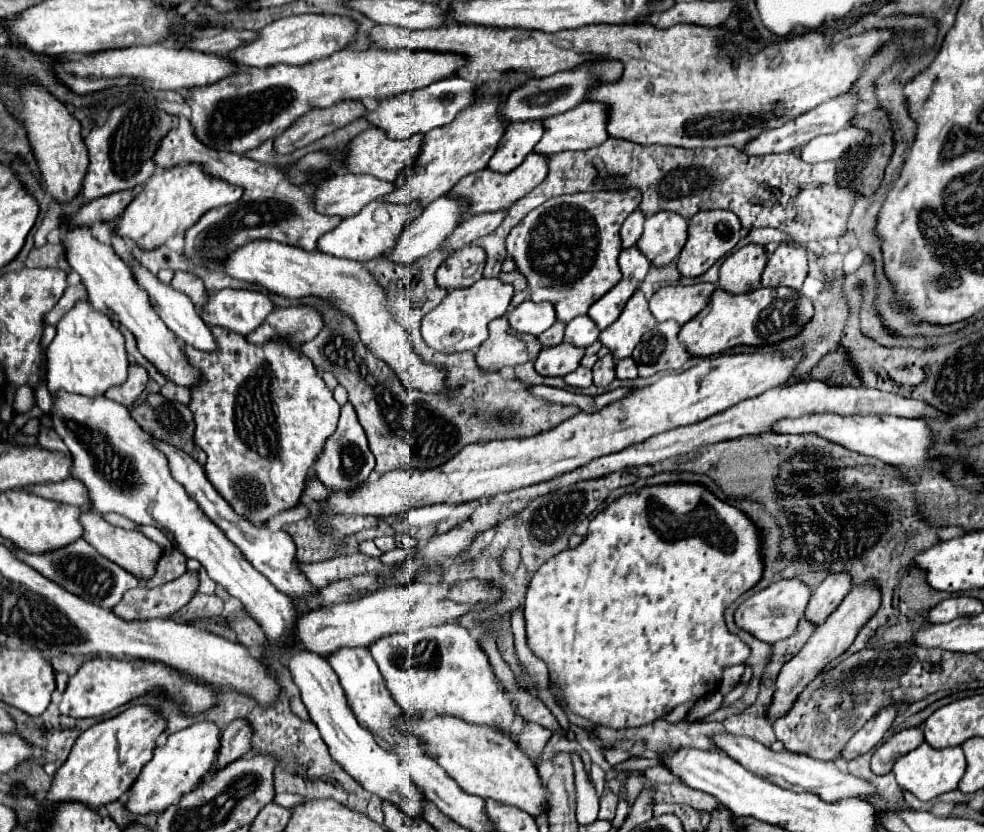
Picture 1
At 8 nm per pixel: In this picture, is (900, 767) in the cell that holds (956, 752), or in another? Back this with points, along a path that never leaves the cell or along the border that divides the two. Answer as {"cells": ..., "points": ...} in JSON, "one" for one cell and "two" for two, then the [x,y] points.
{"cells":"one","points":[[956,753],[928,780]]}

